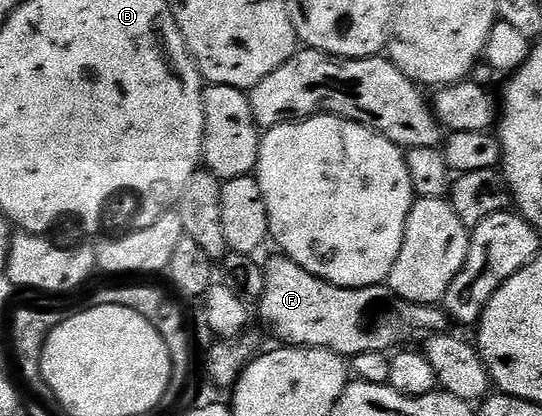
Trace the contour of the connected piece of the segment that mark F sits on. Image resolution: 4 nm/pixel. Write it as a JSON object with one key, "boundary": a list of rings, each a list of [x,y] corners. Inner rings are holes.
{"boundary":[[[278,258],[266,260],[263,272],[265,289],[257,304],[257,315],[258,318],[259,315],[263,318],[264,325],[279,338],[280,344],[288,347],[320,347],[335,355],[350,357],[374,351],[387,353],[392,350],[391,346],[399,349],[404,345],[414,344],[411,343],[414,339],[423,341],[429,335],[438,335],[448,330],[449,320],[438,306],[405,301],[393,294],[386,285],[361,288],[338,287],[319,279],[291,259]]]}

